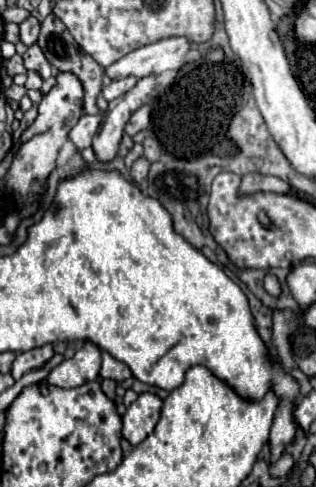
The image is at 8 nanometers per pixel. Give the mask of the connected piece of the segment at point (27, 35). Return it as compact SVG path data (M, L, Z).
M28 16L24 22L20 22L20 40L26 46L32 46L38 40L38 32L40 32L40 22L34 16Z

